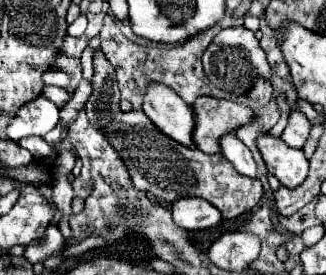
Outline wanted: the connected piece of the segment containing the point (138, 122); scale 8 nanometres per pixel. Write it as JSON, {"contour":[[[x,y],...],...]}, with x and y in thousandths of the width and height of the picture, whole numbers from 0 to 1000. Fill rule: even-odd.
{"contour":[[[310,175],[285,189],[285,335],[267,364],[267,422],[298,458],[322,458],[334,473],[334,502],[347,502],[347,531],[383,560],[383,596],[396,604],[396,633],[408,669],[426,691],[463,698],[469,713],[531,735],[567,713],[610,713],[641,727],[684,793],[727,793],[745,771],[764,771],[788,749],[807,713],[807,676],[794,655],[745,647],[727,633],[715,596],[684,560],[629,560],[610,538],[574,538],[506,487],[494,487],[445,422],[439,407],[365,407],[365,320],[353,291],[353,255],[340,225],[322,211]],[[353,473],[390,473],[383,487]]]}

